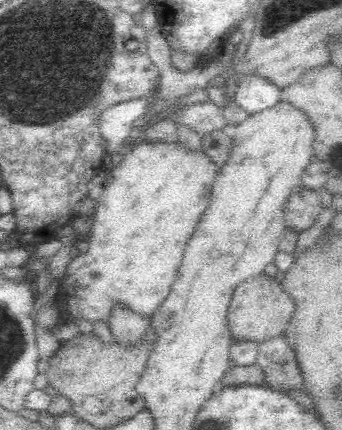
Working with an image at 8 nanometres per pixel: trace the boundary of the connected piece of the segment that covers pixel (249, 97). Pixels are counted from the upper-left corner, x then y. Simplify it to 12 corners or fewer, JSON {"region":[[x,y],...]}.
{"region":[[237,74],[234,98],[248,114],[276,104],[282,88],[263,74]]}

